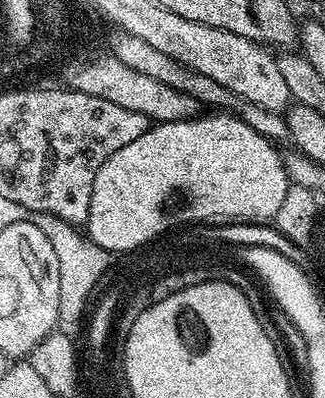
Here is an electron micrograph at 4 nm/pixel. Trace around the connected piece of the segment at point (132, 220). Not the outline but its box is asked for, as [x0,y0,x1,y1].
[84,113,292,253]

